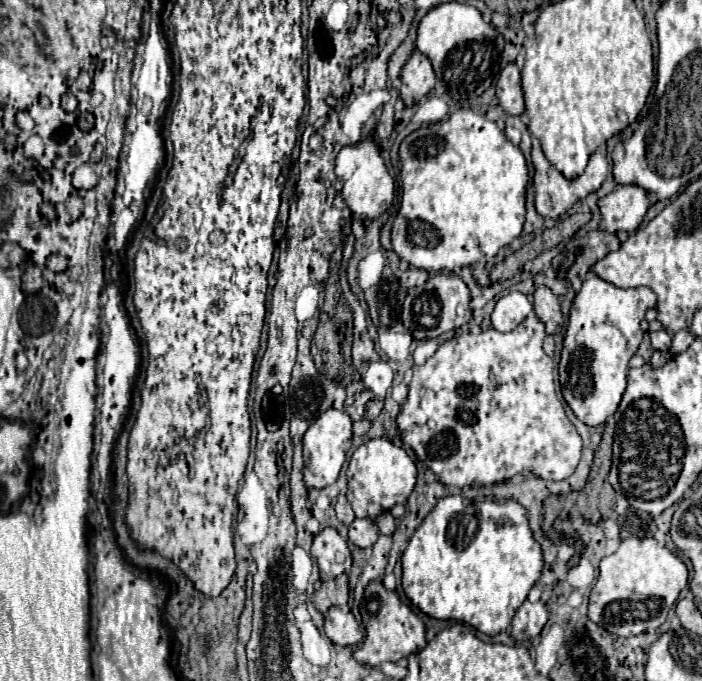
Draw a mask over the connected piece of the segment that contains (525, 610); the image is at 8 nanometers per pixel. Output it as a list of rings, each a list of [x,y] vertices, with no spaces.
[[[524,602],[514,618],[512,618],[512,630],[510,630],[510,636],[516,640],[516,642],[526,642],[526,640],[532,640],[540,634],[542,626],[546,624],[548,620],[548,606],[544,602]]]

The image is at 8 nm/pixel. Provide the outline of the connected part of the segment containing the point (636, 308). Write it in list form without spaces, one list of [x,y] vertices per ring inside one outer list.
[[[588,274],[568,320],[560,358],[562,394],[574,414],[588,426],[600,426],[612,416],[626,390],[628,360],[636,354],[642,342],[640,322],[648,308],[656,306],[656,294],[650,288],[616,288],[596,274]]]

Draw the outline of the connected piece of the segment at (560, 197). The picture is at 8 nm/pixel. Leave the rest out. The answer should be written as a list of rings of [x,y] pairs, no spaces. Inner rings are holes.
[[[532,140],[532,166],[534,166],[534,178],[532,178],[532,184],[534,184],[534,206],[536,206],[536,212],[540,216],[544,216],[544,218],[558,218],[558,216],[562,216],[578,200],[586,198],[590,192],[596,192],[602,186],[602,182],[606,180],[606,174],[608,174],[606,156],[602,152],[596,152],[596,154],[590,156],[590,162],[588,162],[588,166],[586,166],[586,170],[584,170],[584,174],[580,178],[566,180],[562,174],[552,176],[550,174],[552,164],[546,160],[538,140]]]

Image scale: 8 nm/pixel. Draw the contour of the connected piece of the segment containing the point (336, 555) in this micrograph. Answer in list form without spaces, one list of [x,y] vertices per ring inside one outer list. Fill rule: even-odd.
[[[324,528],[320,534],[314,536],[310,554],[316,556],[322,580],[336,578],[348,572],[352,566],[348,544],[334,528]]]

